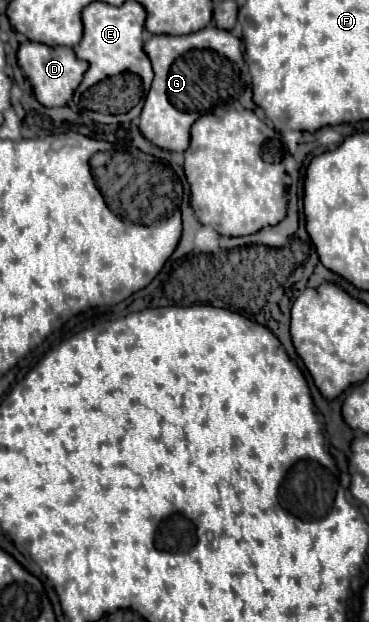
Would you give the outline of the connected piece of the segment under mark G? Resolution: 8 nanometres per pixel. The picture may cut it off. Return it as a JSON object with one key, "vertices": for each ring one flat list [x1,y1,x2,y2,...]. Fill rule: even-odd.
{"vertices":[[214,24,186,36,148,34,144,50,152,60,154,82,140,114,140,130,164,150,184,152,190,146,190,126,204,112,224,114,250,86,242,40]]}

